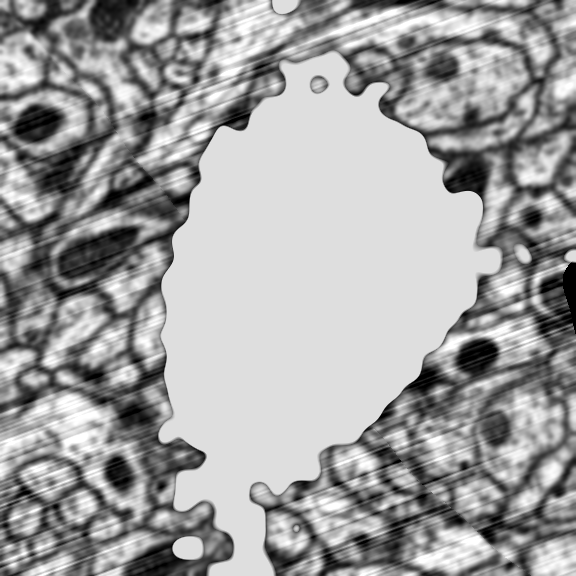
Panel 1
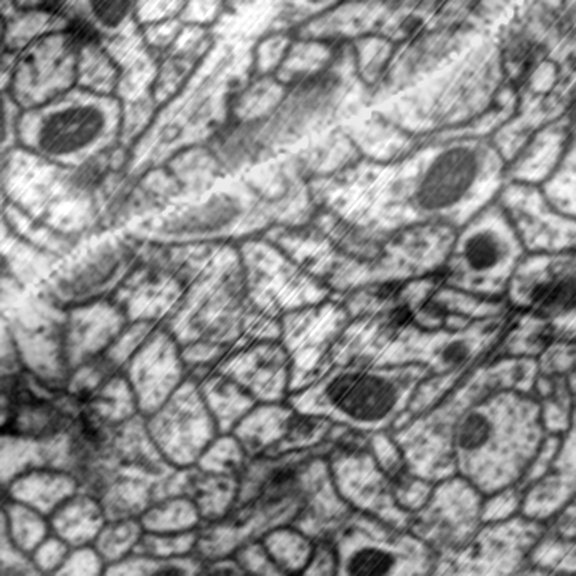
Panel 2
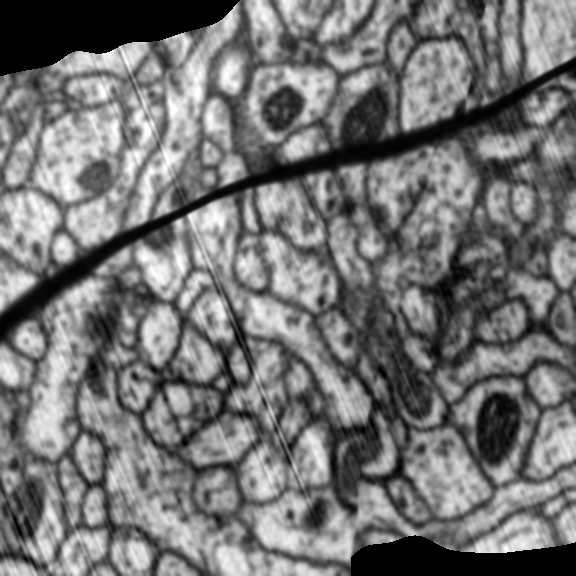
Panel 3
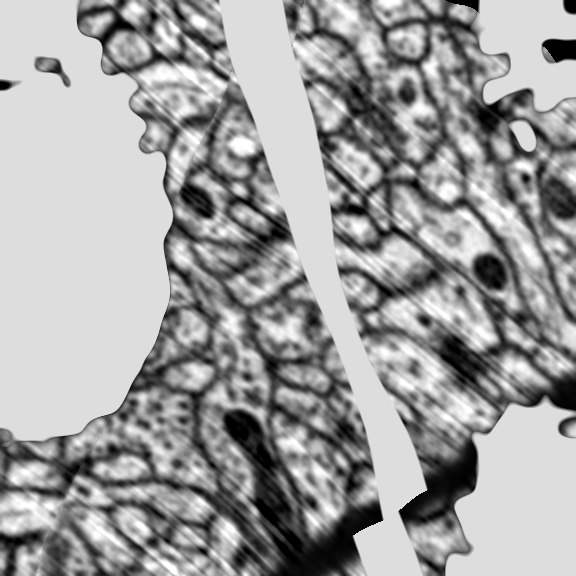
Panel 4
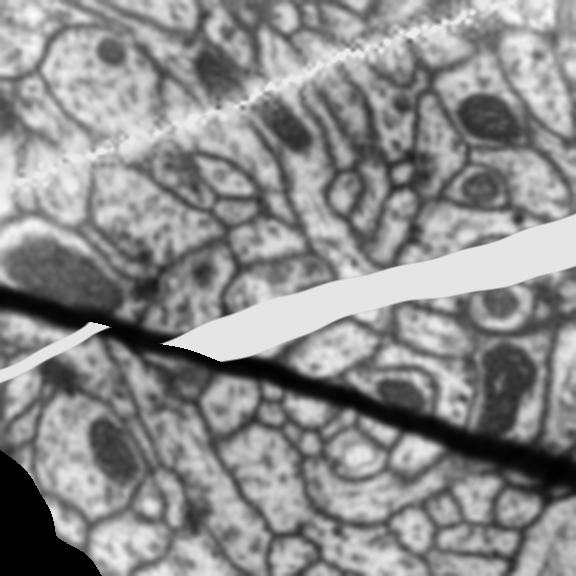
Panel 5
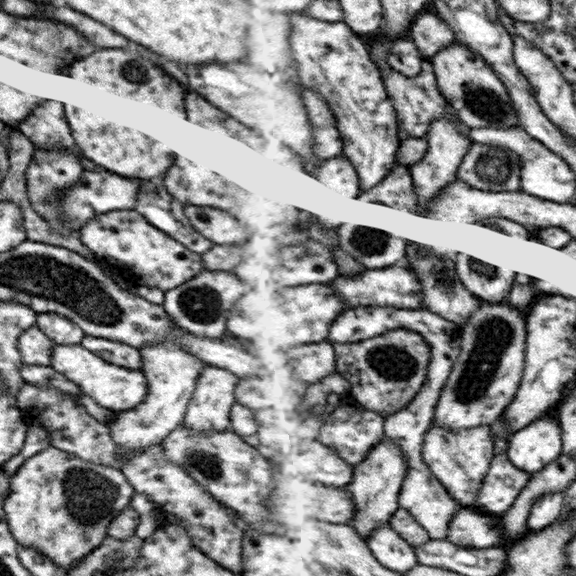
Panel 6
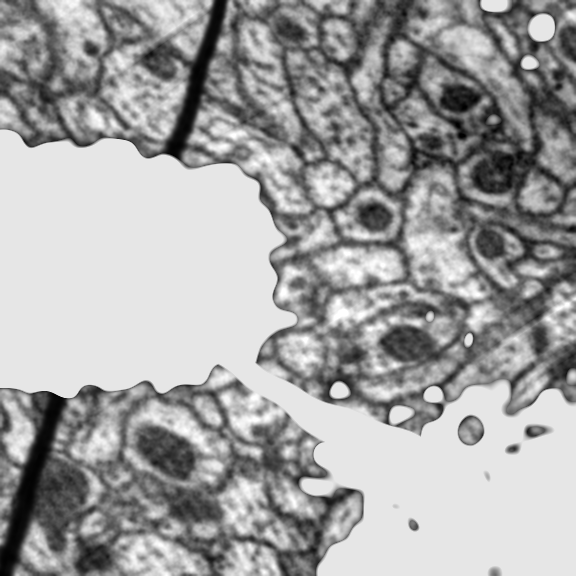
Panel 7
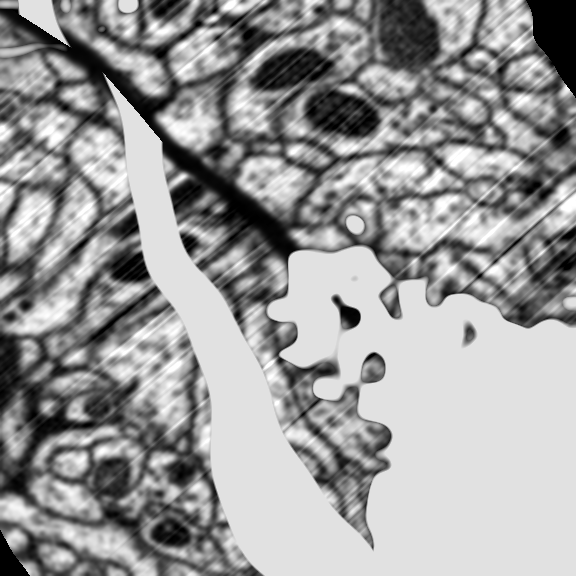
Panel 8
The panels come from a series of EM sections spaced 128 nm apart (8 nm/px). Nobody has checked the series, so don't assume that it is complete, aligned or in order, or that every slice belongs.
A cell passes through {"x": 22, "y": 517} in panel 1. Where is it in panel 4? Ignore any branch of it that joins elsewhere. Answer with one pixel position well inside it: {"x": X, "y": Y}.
{"x": 93, "y": 26}

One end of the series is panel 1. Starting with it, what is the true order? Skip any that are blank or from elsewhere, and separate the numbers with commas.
1, 2, 3, 4, 5, 6, 7, 8

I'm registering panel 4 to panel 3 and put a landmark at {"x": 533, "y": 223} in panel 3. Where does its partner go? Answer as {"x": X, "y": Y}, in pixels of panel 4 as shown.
{"x": 171, "y": 522}

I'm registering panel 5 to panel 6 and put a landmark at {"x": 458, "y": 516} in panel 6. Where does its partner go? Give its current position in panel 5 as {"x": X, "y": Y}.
{"x": 491, "y": 492}

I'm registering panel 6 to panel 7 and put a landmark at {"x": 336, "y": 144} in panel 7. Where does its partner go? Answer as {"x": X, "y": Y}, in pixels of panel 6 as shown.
{"x": 344, "y": 136}

